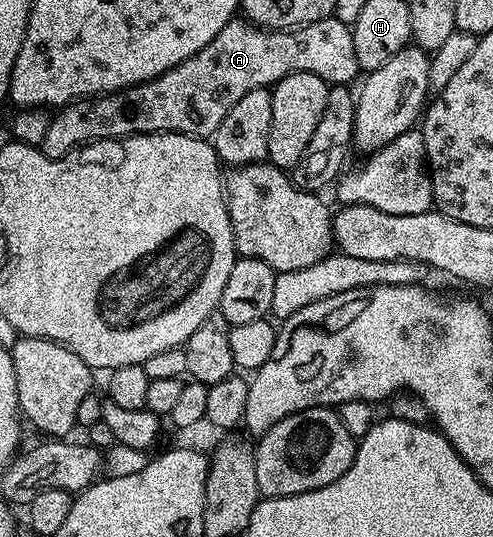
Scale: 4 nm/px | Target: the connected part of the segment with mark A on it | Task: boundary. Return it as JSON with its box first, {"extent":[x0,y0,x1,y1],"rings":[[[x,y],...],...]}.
{"extent":[41,17,360,159],"rings":[[[246,17],[230,19],[193,57],[181,61],[164,75],[151,79],[148,83],[138,83],[136,87],[126,87],[121,93],[96,95],[89,99],[76,99],[74,103],[56,110],[50,116],[48,132],[45,133],[41,150],[45,157],[60,159],[83,146],[84,143],[96,143],[99,139],[121,139],[129,135],[154,135],[172,131],[178,135],[196,135],[198,139],[207,139],[214,136],[215,131],[225,121],[225,113],[245,97],[253,89],[272,88],[285,77],[293,73],[313,73],[321,77],[329,85],[351,85],[354,79],[360,78],[357,52],[353,49],[353,33],[350,26],[334,17],[313,21],[309,25],[298,29],[284,29],[273,31],[266,27],[258,27]]]}

